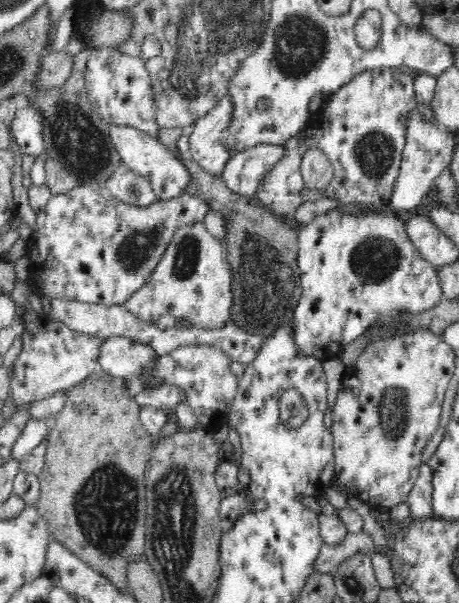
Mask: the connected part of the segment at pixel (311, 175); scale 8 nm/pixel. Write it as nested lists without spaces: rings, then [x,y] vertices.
[[[318,148],[309,149],[301,160],[303,181],[309,188],[322,189],[329,184],[333,165]]]

